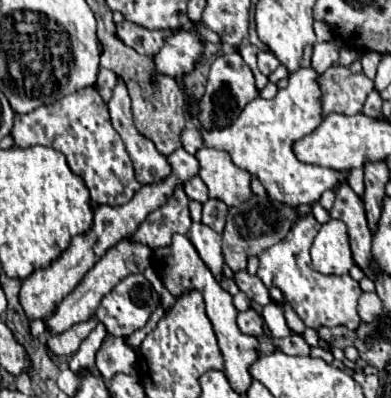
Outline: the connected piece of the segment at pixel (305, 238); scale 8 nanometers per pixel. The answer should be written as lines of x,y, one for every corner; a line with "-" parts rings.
313,215
301,217
297,225
273,247
263,251
259,255
259,279
271,279
275,287
281,289
285,301
293,307
293,311
301,317
301,321
307,327
319,329
319,327
337,327
343,325
347,329
357,329
361,325
359,315
357,315
357,299
361,297
361,287
355,279
349,275
335,277
335,275
323,275
311,267
309,259
309,245
313,243
319,223
315,221

